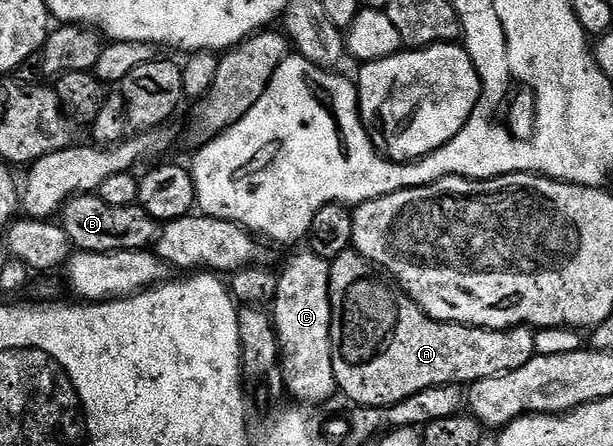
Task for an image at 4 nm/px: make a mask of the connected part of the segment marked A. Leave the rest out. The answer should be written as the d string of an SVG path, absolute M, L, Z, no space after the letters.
M349 249L342 256L331 259L330 284L328 295L330 296L330 312L332 323L330 324L330 340L332 341L332 359L334 360L334 376L339 393L345 394L350 401L356 402L357 407L366 406L393 406L417 392L426 392L426 388L438 388L439 386L451 386L453 384L471 384L481 382L487 378L493 378L506 372L514 372L514 368L522 368L522 364L530 364L532 358L537 357L536 330L531 326L511 326L508 330L481 330L478 326L457 326L451 322L439 322L434 320L411 298L400 289L399 285L391 277L385 276L371 262L363 256Z

